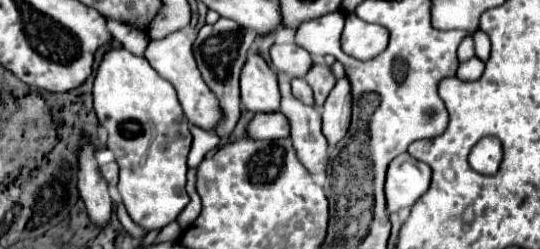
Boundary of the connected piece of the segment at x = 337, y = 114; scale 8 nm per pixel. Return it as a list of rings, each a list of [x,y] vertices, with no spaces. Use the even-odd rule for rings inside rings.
[[[348,77],[336,81],[322,107],[322,131],[330,145],[336,145],[348,131],[352,111],[352,89]]]

